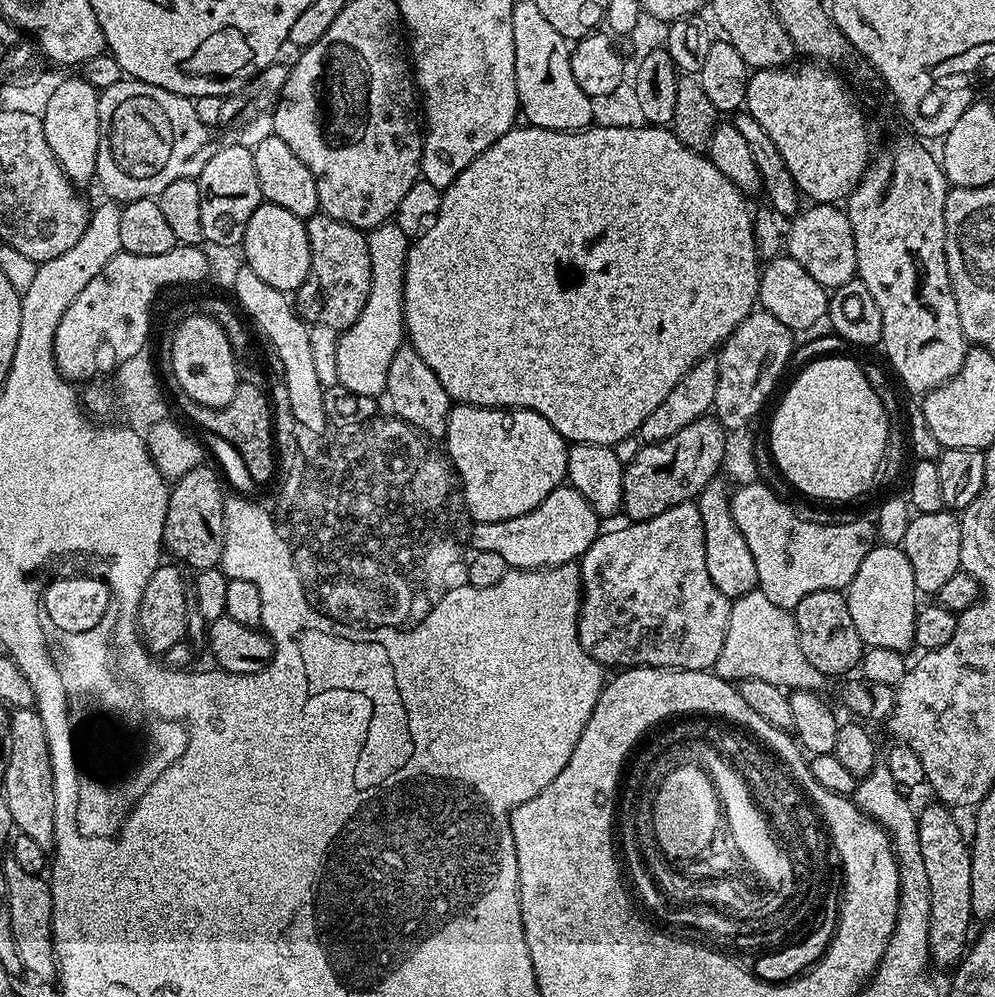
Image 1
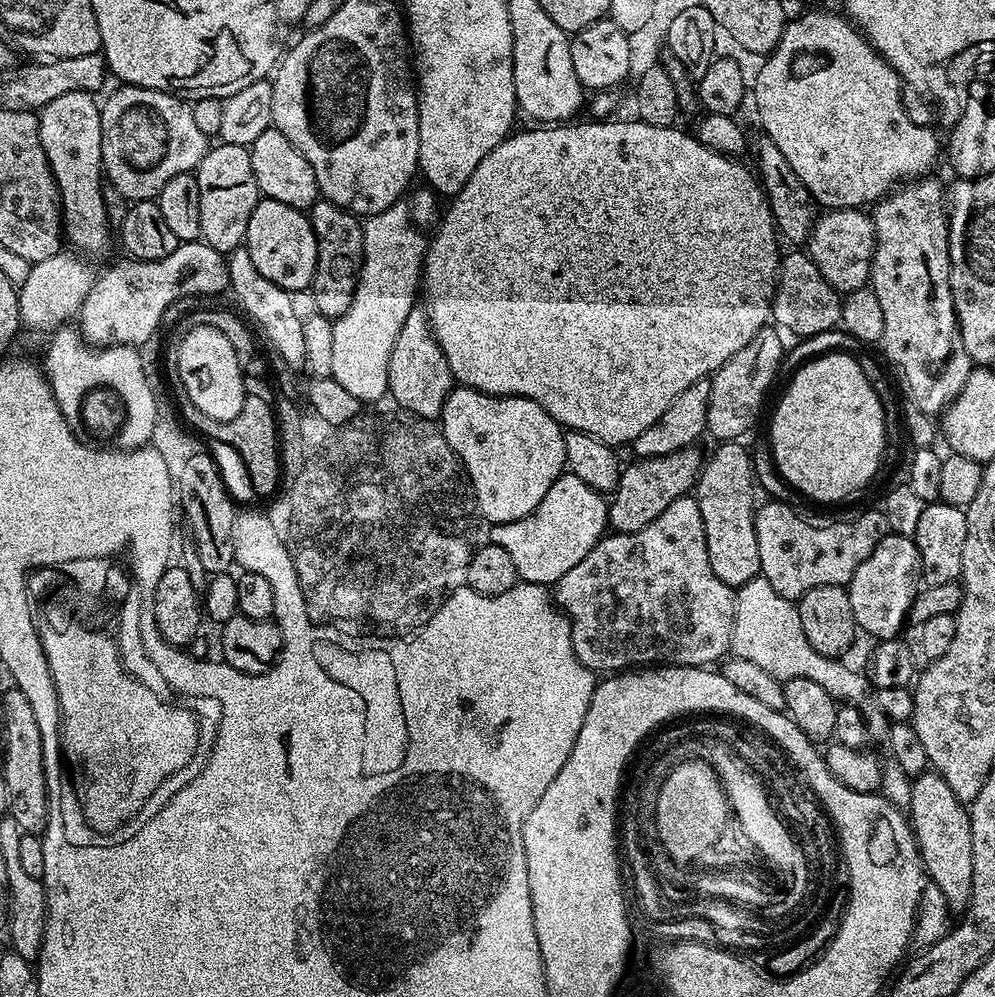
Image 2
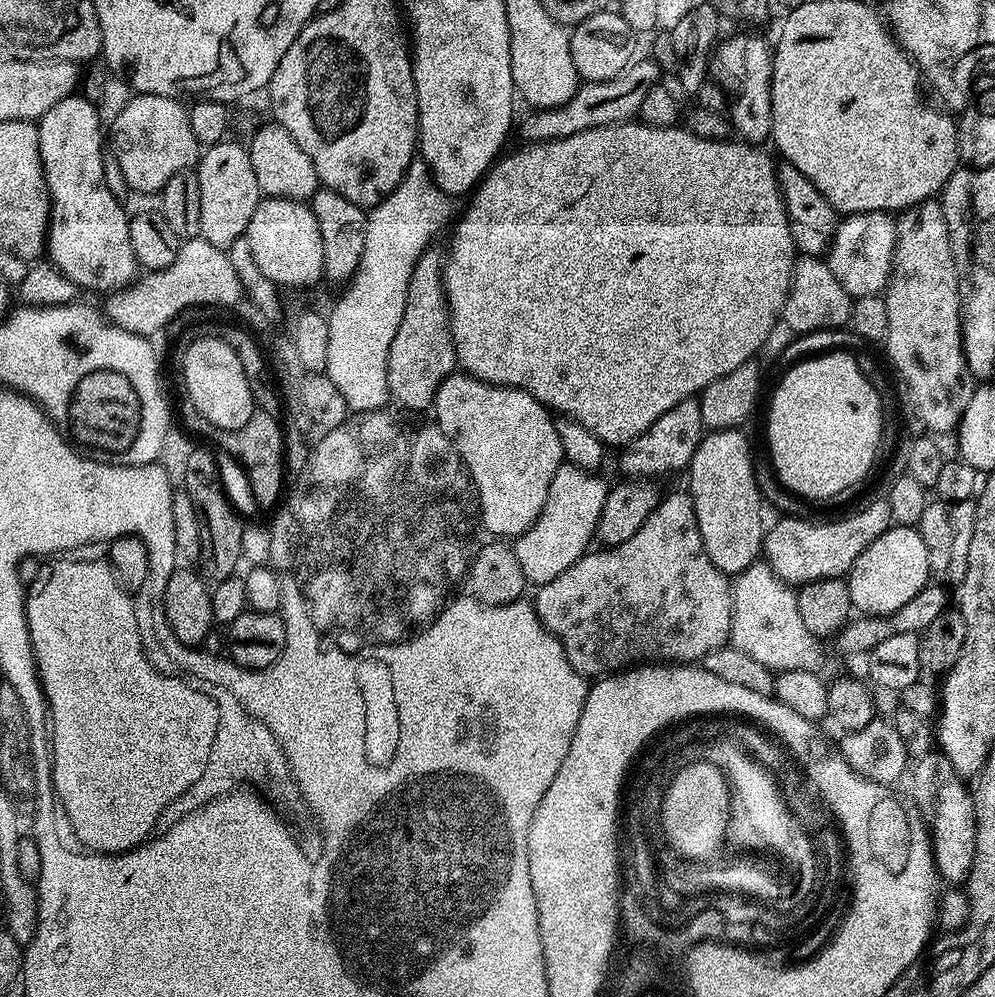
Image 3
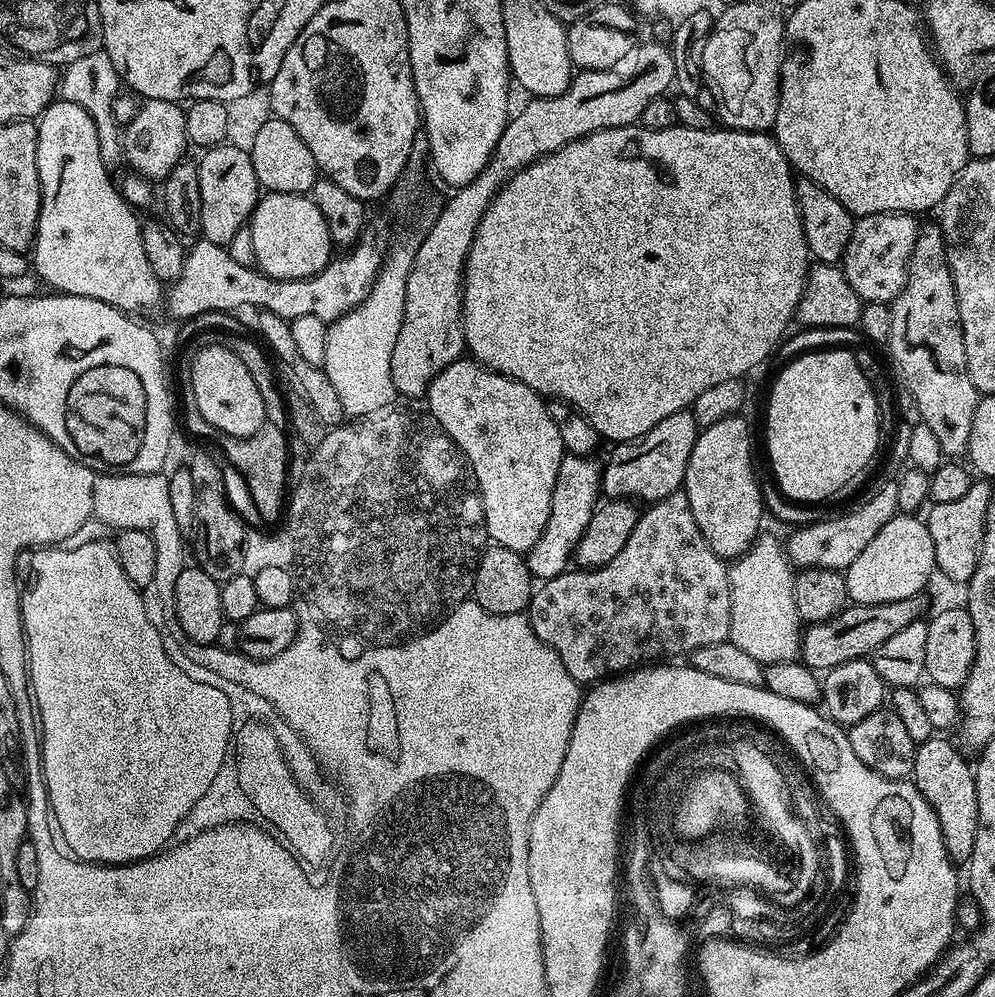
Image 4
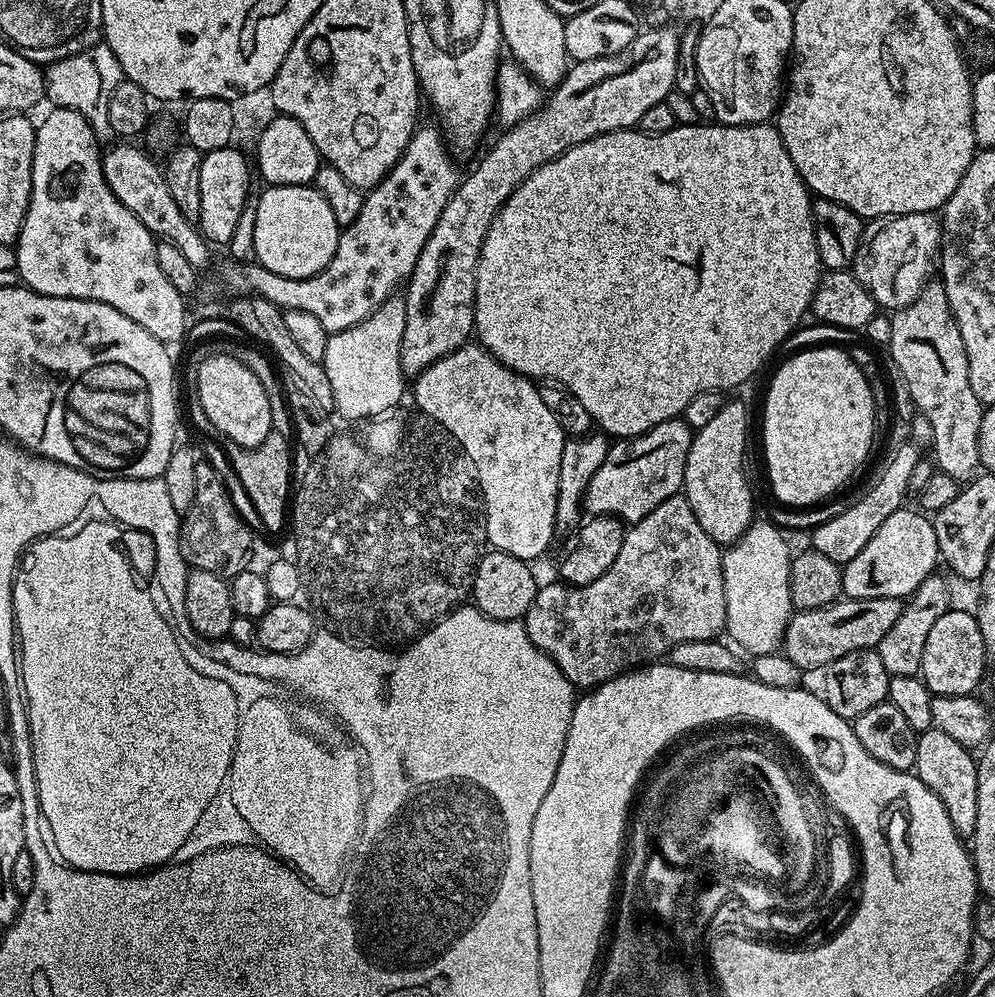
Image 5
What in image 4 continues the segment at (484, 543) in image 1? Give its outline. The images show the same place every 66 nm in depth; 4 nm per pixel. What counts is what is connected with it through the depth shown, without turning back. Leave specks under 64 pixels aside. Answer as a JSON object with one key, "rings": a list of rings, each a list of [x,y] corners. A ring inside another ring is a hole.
{"rings":[[[565,454],[562,458],[562,466],[558,466],[558,478],[552,499],[552,513],[546,522],[546,530],[542,530],[542,538],[538,538],[538,542],[534,542],[534,546],[526,554],[528,569],[532,571],[533,577],[537,581],[549,580],[566,571],[586,526],[590,526],[590,518],[598,507],[601,496],[601,461],[599,459],[596,461],[596,458],[592,456]]]}

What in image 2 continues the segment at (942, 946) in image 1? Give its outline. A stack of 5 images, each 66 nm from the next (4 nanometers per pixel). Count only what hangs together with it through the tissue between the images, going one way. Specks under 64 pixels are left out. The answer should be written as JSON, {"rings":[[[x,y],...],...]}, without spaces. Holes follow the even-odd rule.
{"rings":[[[929,770],[912,780],[912,793],[906,809],[912,833],[916,835],[916,845],[920,851],[920,861],[924,863],[927,879],[936,883],[935,891],[953,908],[963,913],[968,907],[968,899],[974,886],[974,846],[970,834],[969,809],[946,786],[935,770]]]}

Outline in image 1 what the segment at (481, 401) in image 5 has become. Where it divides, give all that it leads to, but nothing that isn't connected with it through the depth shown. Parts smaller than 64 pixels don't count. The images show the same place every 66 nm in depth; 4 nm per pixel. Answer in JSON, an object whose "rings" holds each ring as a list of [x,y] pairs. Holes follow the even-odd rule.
{"rings":[[[453,403],[448,411],[447,444],[446,455],[460,477],[467,515],[477,524],[502,522],[534,510],[538,502],[565,483],[568,475],[569,441],[562,439],[558,430],[554,430],[554,426],[534,410],[479,408],[473,404]]]}

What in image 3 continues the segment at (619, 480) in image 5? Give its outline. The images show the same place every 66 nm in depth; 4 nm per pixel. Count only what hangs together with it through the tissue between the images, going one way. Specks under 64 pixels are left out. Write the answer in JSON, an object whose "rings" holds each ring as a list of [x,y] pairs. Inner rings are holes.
{"rings":[[[699,399],[683,400],[678,402],[678,406],[666,410],[666,414],[662,414],[662,418],[658,418],[658,422],[650,425],[638,438],[623,445],[620,468],[628,478],[657,478],[671,472],[683,473],[705,435]]]}

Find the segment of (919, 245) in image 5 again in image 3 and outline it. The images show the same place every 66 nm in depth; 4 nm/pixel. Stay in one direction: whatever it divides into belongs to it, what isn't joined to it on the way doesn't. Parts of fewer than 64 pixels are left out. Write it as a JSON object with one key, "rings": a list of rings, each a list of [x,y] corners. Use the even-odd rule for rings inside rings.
{"rings":[[[854,212],[837,223],[836,232],[827,247],[826,262],[830,266],[830,274],[842,282],[849,296],[878,296],[887,289],[888,280],[892,277],[892,259],[896,256],[897,235],[897,221],[887,212]]]}

